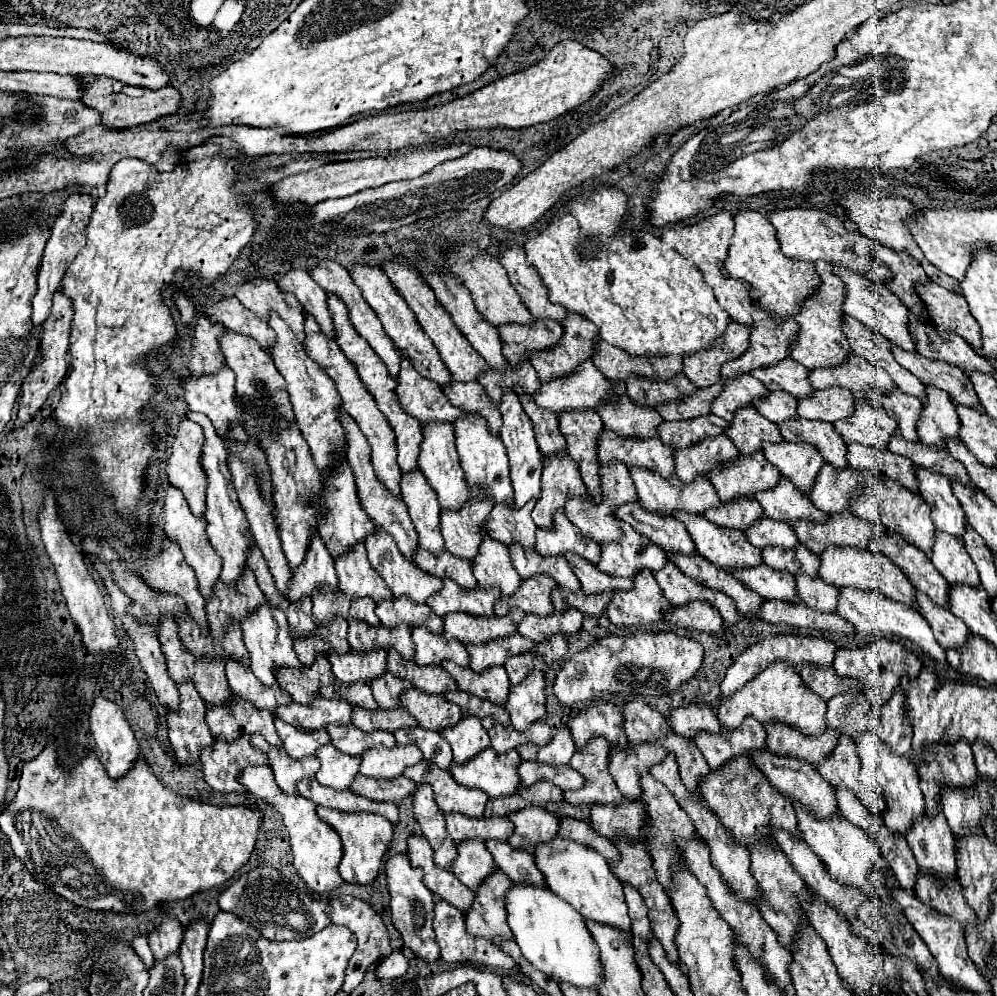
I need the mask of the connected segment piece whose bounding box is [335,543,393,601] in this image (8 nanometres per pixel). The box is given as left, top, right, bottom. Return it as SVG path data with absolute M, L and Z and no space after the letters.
M365 543L353 545L341 557L335 559L335 571L339 589L349 597L371 597L371 599L393 599L387 583L381 581L377 571L371 567L365 551Z

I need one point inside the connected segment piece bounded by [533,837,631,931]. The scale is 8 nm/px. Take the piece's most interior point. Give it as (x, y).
(581, 876)

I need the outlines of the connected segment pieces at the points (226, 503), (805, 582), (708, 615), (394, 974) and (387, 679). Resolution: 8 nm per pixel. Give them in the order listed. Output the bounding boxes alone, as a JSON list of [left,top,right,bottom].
[[185,411,251,585],[795,573,837,613],[665,601,723,631],[377,951,409,979],[371,673,411,709]]

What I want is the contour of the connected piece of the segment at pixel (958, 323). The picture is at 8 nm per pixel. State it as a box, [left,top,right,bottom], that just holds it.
[917,281,981,349]

